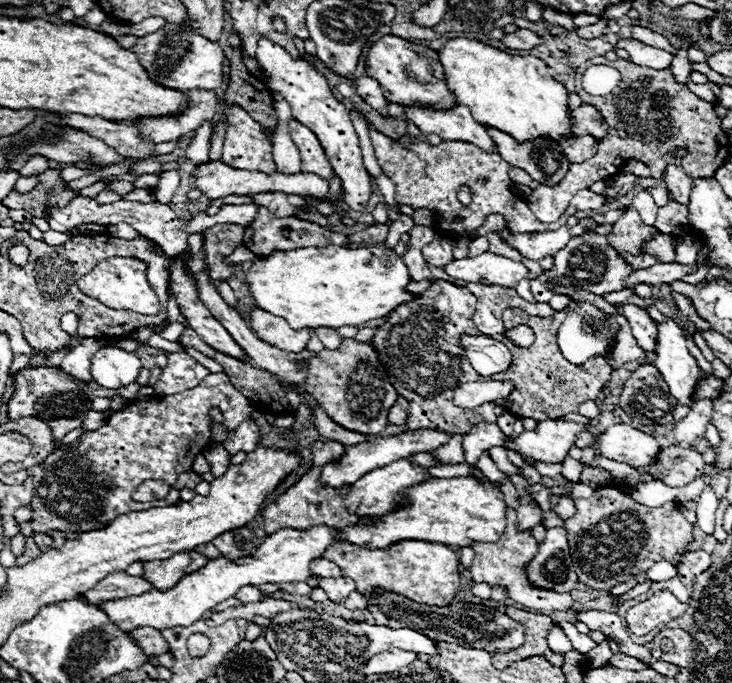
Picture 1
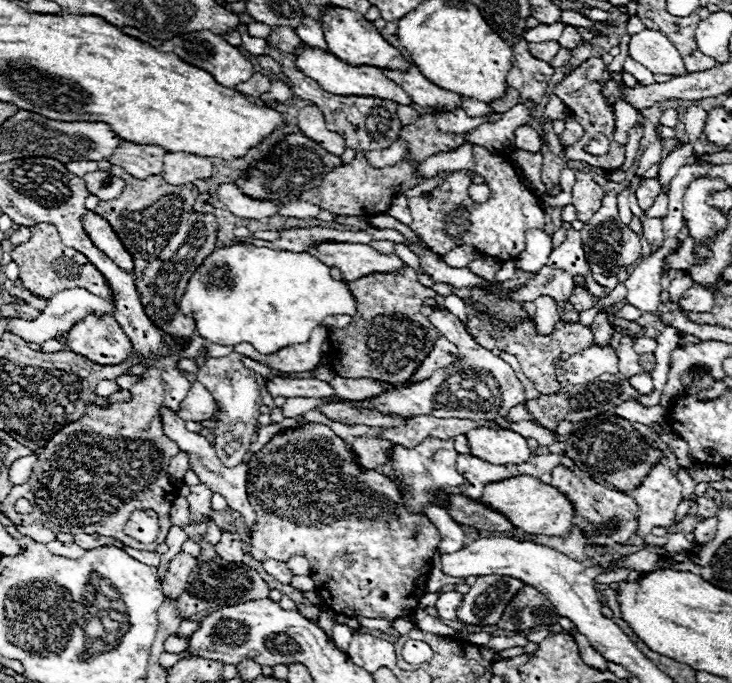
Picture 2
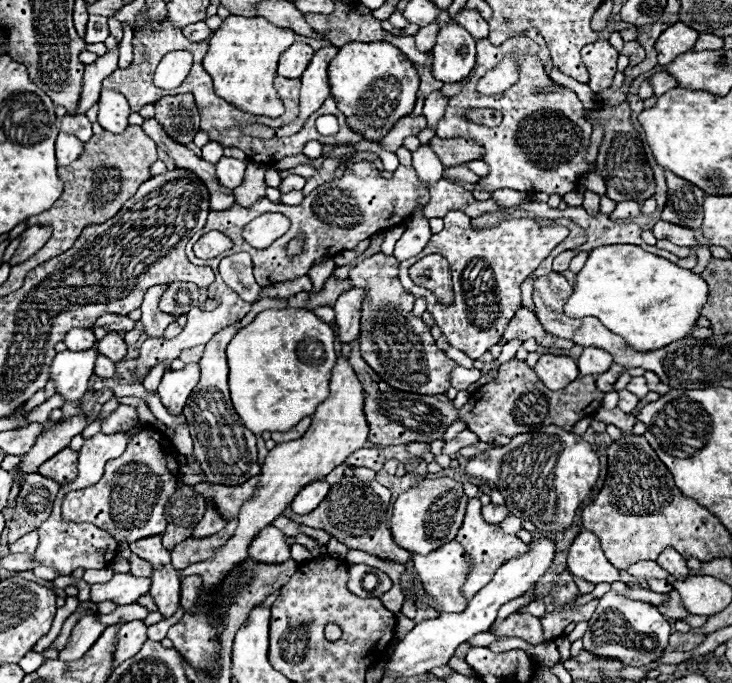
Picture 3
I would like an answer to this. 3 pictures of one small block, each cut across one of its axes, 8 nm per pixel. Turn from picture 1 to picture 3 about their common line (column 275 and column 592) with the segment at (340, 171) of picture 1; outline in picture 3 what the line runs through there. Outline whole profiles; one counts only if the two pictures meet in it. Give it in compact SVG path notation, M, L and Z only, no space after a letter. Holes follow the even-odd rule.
M598 38L596 42L584 46L582 60L590 74L588 86L592 88L592 92L598 94L604 88L610 88L612 78L616 74L616 60L618 60L618 52L612 48L612 44L604 38Z

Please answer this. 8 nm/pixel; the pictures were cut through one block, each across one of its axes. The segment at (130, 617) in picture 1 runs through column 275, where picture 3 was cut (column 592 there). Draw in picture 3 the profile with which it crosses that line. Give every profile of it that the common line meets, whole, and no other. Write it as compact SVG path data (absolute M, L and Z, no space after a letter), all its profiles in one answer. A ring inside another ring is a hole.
M582 530L568 552L568 570L586 582L618 582L618 570L604 556L598 538L590 530Z

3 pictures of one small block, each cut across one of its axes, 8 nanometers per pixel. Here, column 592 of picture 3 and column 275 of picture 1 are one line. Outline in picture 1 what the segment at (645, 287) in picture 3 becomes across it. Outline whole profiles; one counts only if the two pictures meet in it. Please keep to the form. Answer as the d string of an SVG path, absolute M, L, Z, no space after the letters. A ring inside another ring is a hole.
M324 246L324 248L296 248L296 250L272 250L266 256L256 256L252 268L246 272L246 284L256 308L270 312L272 316L286 318L294 330L302 328L342 328L342 326L360 326L374 318L386 316L396 310L402 302L410 300L412 294L404 290L410 282L406 264L402 258L388 248L342 248L342 246Z

